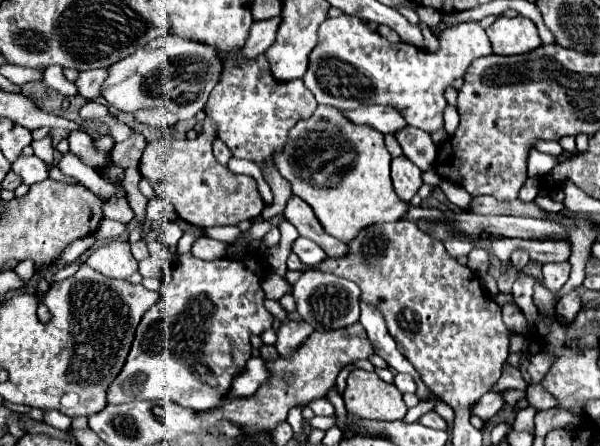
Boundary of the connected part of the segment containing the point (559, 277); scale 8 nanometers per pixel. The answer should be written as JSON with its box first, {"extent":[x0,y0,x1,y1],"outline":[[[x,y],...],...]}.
{"extent":[540,263,570,293],"outline":[[[546,263],[544,265],[544,279],[540,281],[550,293],[558,293],[562,289],[562,285],[568,281],[570,275],[570,263]]]}

